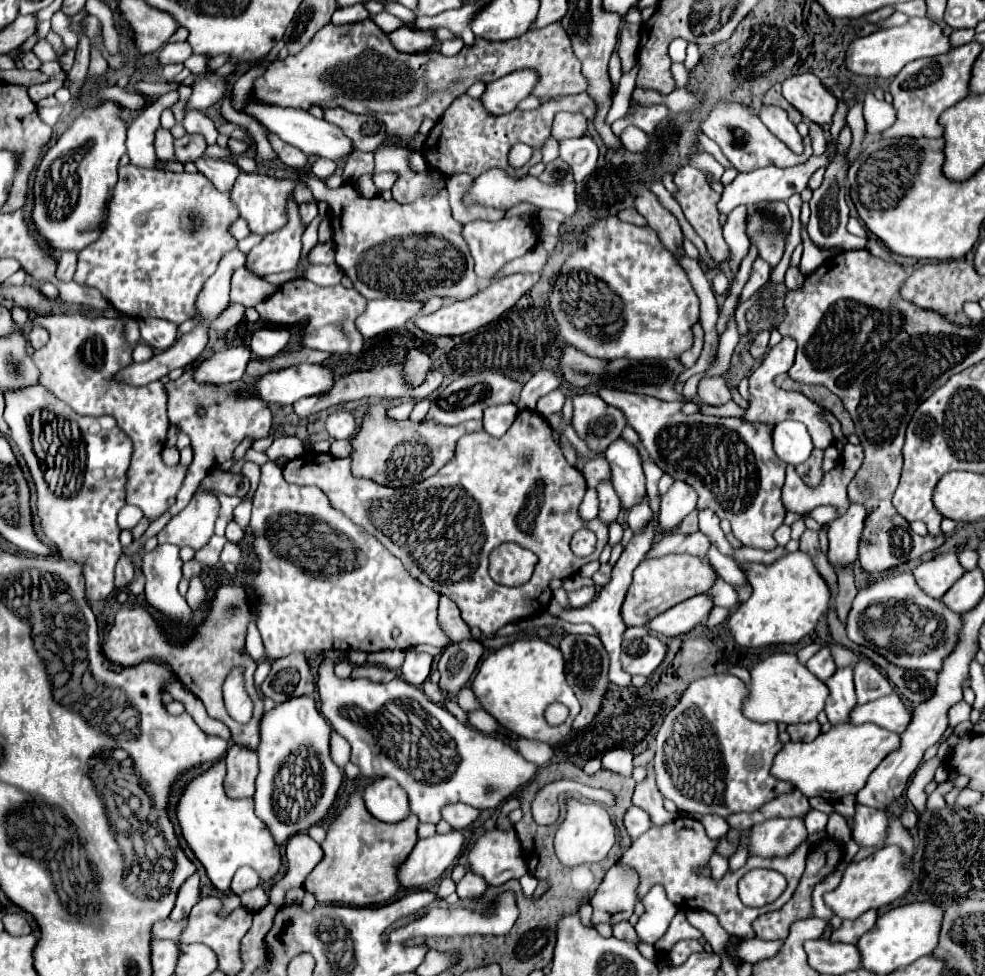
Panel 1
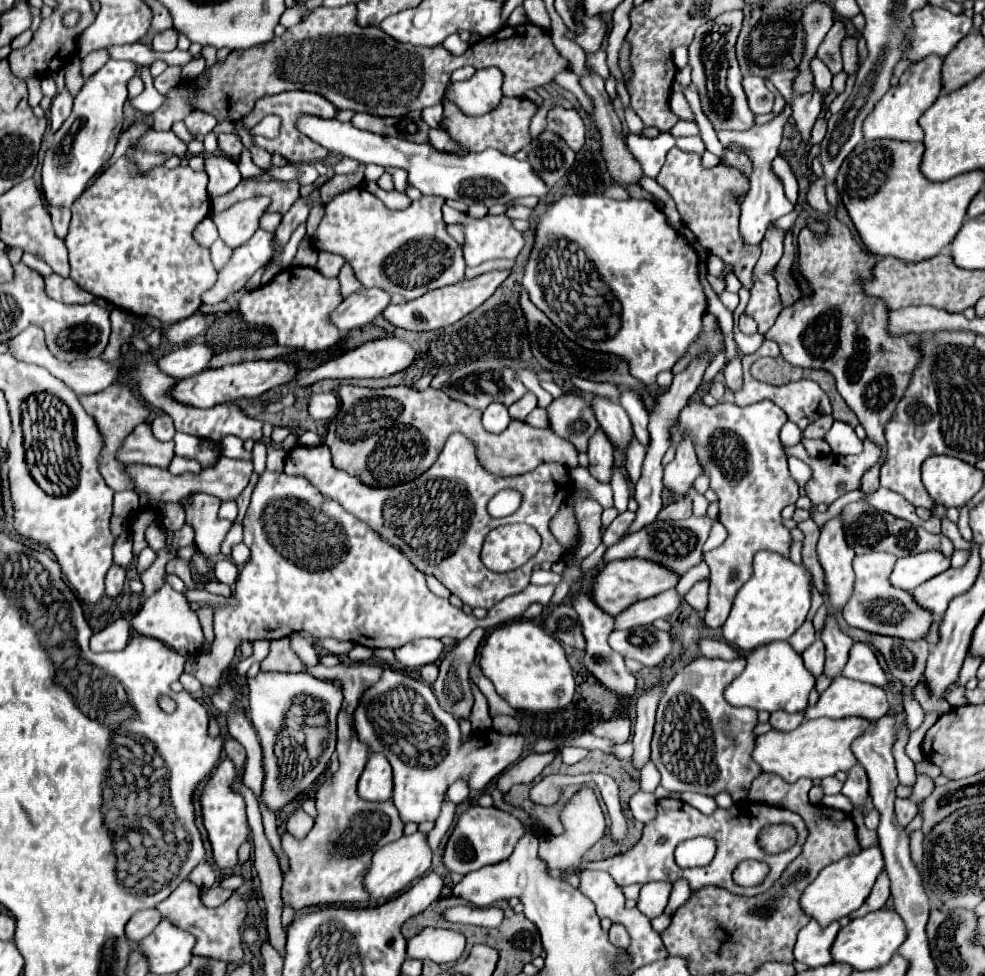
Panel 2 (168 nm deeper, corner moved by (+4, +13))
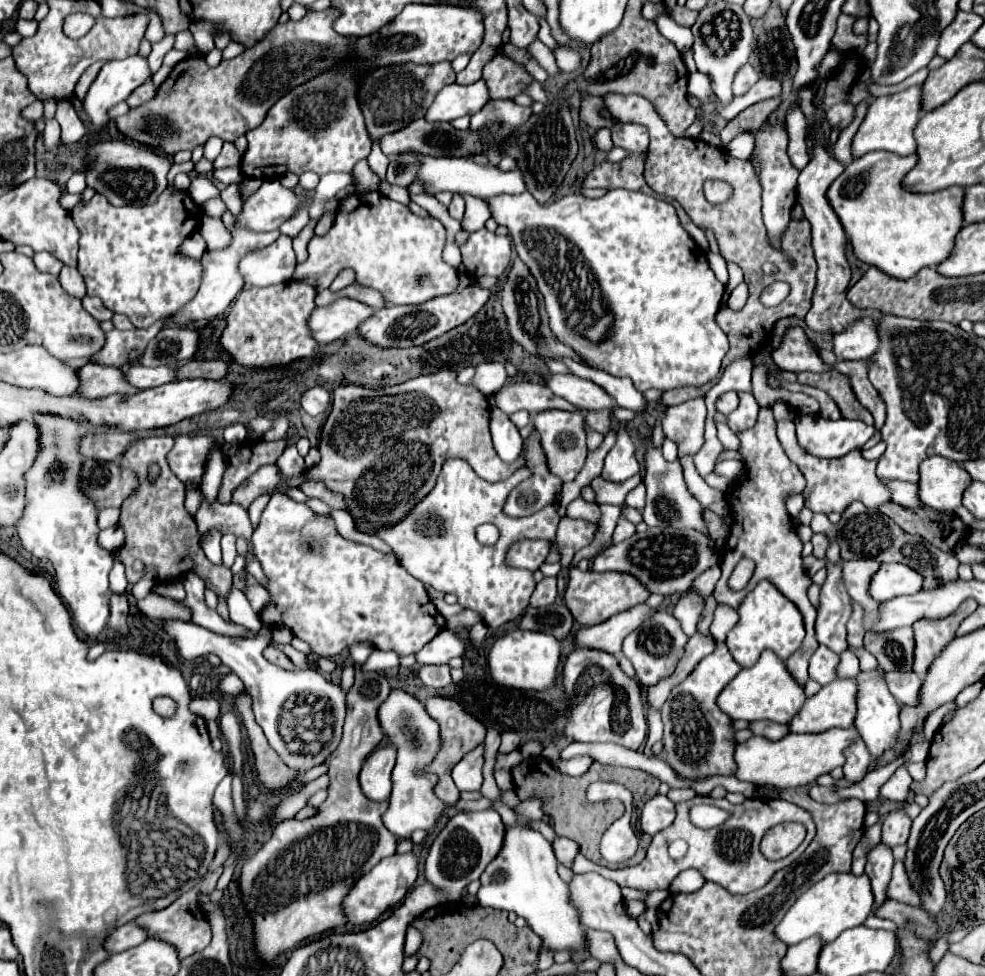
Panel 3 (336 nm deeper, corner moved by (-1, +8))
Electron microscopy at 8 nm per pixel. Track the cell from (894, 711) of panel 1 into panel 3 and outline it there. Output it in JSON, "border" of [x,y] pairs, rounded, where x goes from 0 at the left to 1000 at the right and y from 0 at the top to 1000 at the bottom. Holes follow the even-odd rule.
{"border":[[[869,696],[845,698],[826,714],[820,714],[814,728],[800,741],[804,751],[835,751],[845,745],[865,745],[871,728]]]}

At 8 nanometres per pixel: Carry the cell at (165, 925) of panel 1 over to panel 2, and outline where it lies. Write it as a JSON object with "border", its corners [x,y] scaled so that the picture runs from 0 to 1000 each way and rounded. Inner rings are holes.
{"border":[[[153,930],[153,932],[143,932],[143,934],[135,936],[135,941],[129,945],[129,949],[127,949],[127,959],[129,959],[133,965],[141,965],[141,963],[145,963],[147,959],[151,959],[161,945],[163,945],[163,936],[161,936],[157,930]]]}

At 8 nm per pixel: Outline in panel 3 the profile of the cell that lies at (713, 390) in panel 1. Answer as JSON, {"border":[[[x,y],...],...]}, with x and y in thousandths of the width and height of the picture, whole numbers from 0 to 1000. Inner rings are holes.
{"border":[[[745,401],[731,405],[731,407],[729,407],[729,411],[727,411],[727,417],[729,417],[729,421],[731,421],[731,423],[741,425],[741,423],[749,417],[749,405],[747,405]]]}

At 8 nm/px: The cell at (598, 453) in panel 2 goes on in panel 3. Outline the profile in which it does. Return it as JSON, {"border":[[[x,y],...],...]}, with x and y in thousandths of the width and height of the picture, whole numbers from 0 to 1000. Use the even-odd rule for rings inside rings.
{"border":[[[597,421],[595,433],[609,446],[617,446],[619,442],[619,421]]]}

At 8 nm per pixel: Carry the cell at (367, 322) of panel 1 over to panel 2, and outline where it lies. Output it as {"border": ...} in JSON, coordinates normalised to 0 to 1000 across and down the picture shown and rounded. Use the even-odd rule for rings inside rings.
{"border":[[[366,295],[342,314],[342,318],[336,322],[336,330],[348,340],[366,336],[391,318],[391,314],[395,311],[395,305],[397,303],[391,297]]]}

